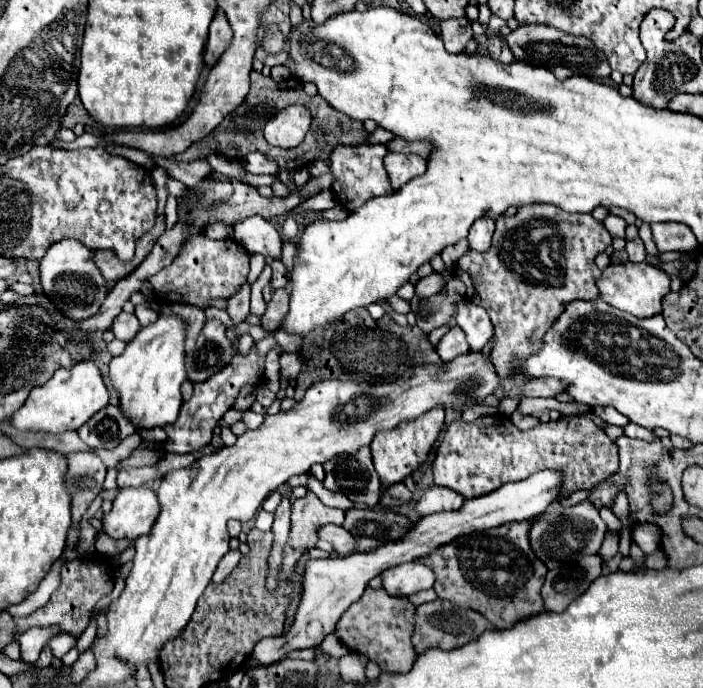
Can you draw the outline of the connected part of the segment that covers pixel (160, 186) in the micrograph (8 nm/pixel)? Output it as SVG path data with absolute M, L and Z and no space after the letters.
M154 167L154 171L152 171L152 181L154 181L154 187L156 187L156 191L158 191L158 213L162 215L164 203L166 203L166 197L164 197L164 195L168 195L168 193L164 193L164 171L162 171L160 167Z

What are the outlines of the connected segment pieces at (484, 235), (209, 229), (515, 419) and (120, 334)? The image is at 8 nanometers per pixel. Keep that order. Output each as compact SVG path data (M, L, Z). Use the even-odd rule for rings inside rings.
M488 215L474 221L474 225L470 227L470 233L468 233L468 241L470 241L472 249L486 251L490 247L492 233L494 233L494 223L496 223L496 219L488 217Z
M208 223L204 233L212 239L228 239L228 237L232 237L232 227L228 227L224 223Z
M515 411L510 416L510 420L520 430L528 430L528 429L534 428L540 422L540 420L537 417L533 417L531 415L524 416L517 411Z
M120 313L116 319L114 319L114 323L112 323L112 333L114 333L114 337L116 339L120 339L120 341L130 341L130 337L132 335L136 335L140 331L140 323L138 323L138 319L136 319L136 315L130 315L130 313Z

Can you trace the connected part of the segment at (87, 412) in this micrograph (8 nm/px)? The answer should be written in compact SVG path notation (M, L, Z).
M90 359L76 363L72 369L58 369L52 379L28 395L26 403L12 415L12 423L20 431L46 431L64 433L68 429L80 429L92 415L110 403L110 391L104 385L98 365Z

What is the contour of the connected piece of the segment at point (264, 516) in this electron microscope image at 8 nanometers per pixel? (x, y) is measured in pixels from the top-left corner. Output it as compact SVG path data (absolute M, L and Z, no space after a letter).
M260 509L258 515L256 515L256 521L254 521L254 527L268 533L272 529L272 513L266 513L266 511Z

